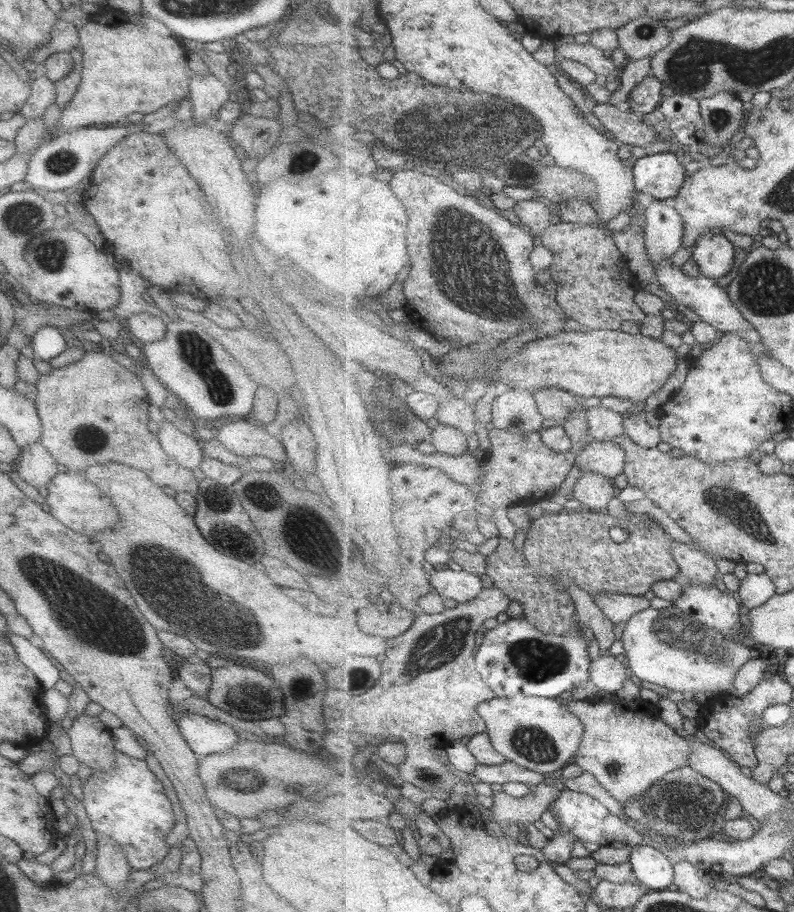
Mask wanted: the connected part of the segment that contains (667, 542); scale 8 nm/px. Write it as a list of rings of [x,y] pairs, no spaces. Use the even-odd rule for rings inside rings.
[[[584,508],[578,510],[564,510],[559,513],[551,513],[551,514],[543,514],[538,519],[535,519],[533,522],[533,526],[531,526],[530,531],[527,534],[527,538],[524,540],[523,544],[523,554],[519,555],[515,552],[513,547],[513,540],[509,538],[503,538],[501,536],[498,537],[497,550],[494,550],[489,555],[487,555],[487,574],[484,576],[489,585],[497,586],[499,589],[503,590],[512,601],[516,601],[521,604],[521,608],[523,608],[523,618],[525,618],[530,625],[532,625],[535,629],[539,630],[541,633],[545,634],[554,634],[555,636],[564,636],[565,632],[570,632],[571,630],[579,630],[581,626],[579,626],[579,621],[576,617],[575,604],[571,603],[570,597],[566,597],[562,592],[562,588],[558,585],[560,592],[555,592],[552,590],[552,585],[548,582],[551,581],[551,578],[559,578],[559,577],[569,577],[574,580],[575,584],[583,591],[586,591],[591,597],[599,596],[603,592],[606,594],[629,594],[631,596],[643,596],[647,595],[650,591],[652,591],[655,582],[660,582],[663,580],[672,580],[679,579],[680,575],[680,567],[676,562],[676,558],[672,554],[672,546],[673,541],[672,538],[667,535],[667,532],[661,528],[661,524],[656,522],[655,520],[647,517],[647,514],[643,513],[633,513],[633,515],[629,515],[627,519],[617,519],[611,515],[611,513],[595,513],[591,510],[586,510]],[[618,526],[623,527],[628,530],[629,538],[627,540],[617,543],[611,540],[611,527]]]

